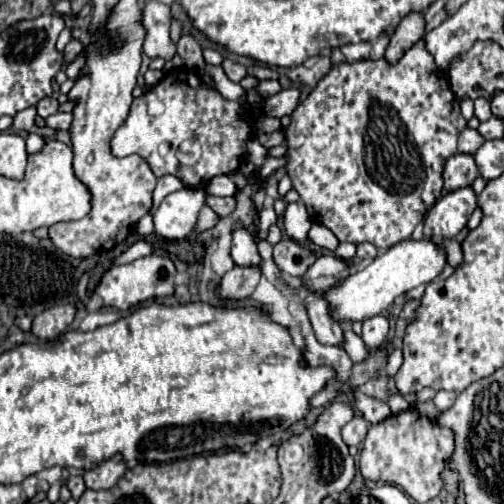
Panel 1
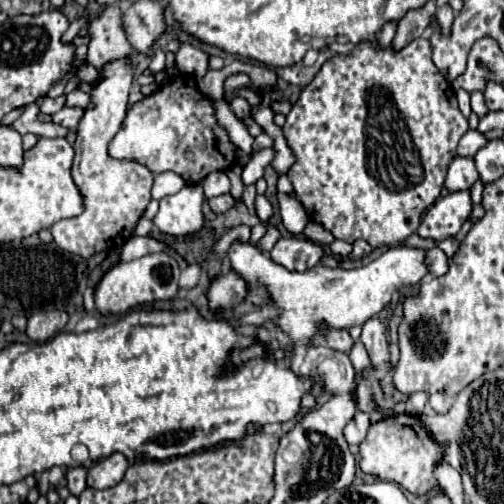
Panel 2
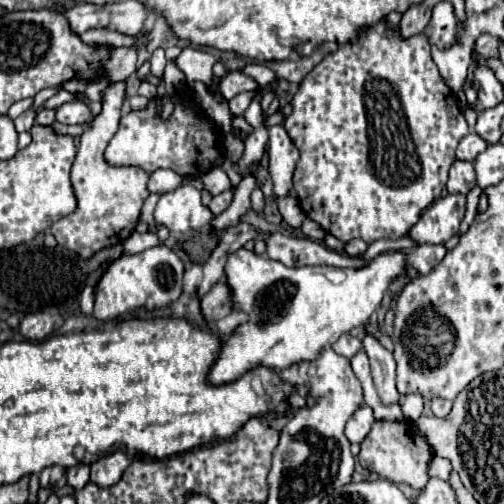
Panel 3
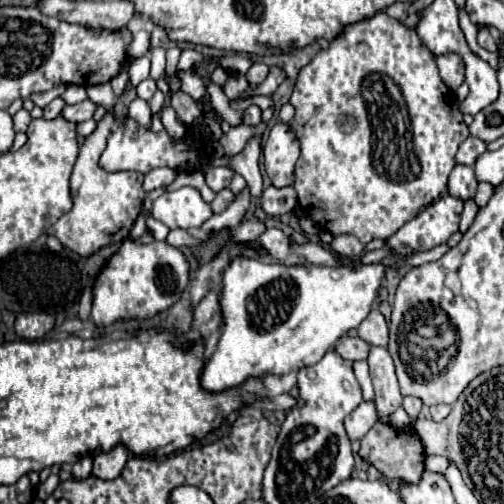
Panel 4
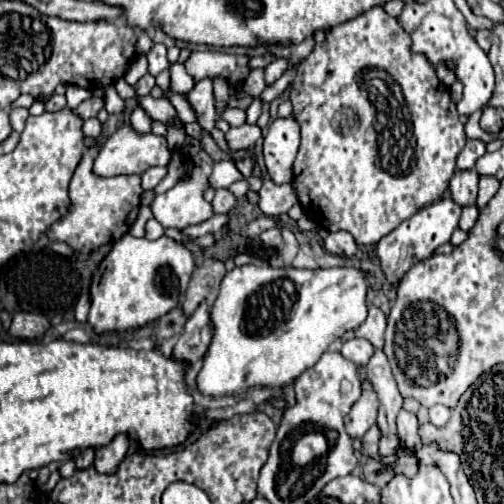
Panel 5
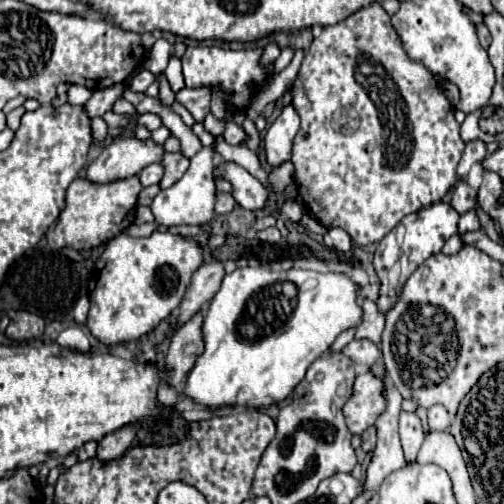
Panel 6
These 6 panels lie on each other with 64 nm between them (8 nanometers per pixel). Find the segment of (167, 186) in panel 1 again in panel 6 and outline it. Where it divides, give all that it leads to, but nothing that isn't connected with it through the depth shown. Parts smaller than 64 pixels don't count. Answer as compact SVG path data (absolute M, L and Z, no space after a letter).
M150 164L150 166L146 166L146 168L138 174L138 178L140 178L142 186L150 186L150 184L160 182L162 172L164 172L164 168L162 168L160 164Z

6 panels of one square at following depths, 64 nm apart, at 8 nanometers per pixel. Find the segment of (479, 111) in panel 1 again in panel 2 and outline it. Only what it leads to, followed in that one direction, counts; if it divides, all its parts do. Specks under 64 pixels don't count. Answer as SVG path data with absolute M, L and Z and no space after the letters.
M472 92L472 94L470 94L470 108L472 108L472 112L476 112L478 116L484 116L484 114L488 112L488 108L486 108L486 104L484 104L484 96L482 96L480 92Z

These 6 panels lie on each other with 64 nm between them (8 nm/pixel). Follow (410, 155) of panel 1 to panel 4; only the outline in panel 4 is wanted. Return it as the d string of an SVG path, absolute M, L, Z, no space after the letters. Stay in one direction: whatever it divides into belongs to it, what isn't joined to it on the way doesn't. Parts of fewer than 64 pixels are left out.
M376 12L372 18L364 18L360 22L354 22L346 26L326 50L320 50L296 76L296 86L290 96L290 104L296 108L294 118L290 120L290 128L296 132L302 152L296 162L294 172L294 190L298 192L298 204L302 212L312 218L320 228L328 230L332 236L338 234L354 234L362 244L368 244L370 240L386 240L390 238L398 228L402 228L408 220L412 220L422 208L432 204L440 198L442 192L446 192L448 176L452 168L456 166L454 156L458 152L458 146L470 136L468 126L462 120L462 112L458 110L458 98L456 94L440 80L438 66L434 56L428 48L420 44L420 38L414 30L404 26L402 22L390 18L386 12Z

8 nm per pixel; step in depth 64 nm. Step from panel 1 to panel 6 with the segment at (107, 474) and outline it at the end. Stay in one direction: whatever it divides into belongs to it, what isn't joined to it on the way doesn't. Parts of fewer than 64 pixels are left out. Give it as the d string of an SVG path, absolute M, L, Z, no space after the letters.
M128 424L124 428L120 428L120 430L110 432L108 436L104 436L104 440L98 442L98 458L102 462L120 458L128 450L128 446L132 446L136 430L138 430L138 424Z

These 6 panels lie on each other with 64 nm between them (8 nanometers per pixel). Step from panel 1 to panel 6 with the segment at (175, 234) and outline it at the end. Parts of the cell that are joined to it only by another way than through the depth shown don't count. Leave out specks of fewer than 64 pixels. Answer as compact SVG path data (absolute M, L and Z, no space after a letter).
M212 113L206 115L204 128L214 137L212 146L204 146L194 158L190 158L190 168L186 170L186 174L172 184L166 190L160 190L158 196L152 202L152 214L156 218L156 224L162 226L182 226L182 224L206 224L214 218L214 202L216 202L216 186L214 186L214 154L216 154L216 138L226 126L225 120L214 118Z

